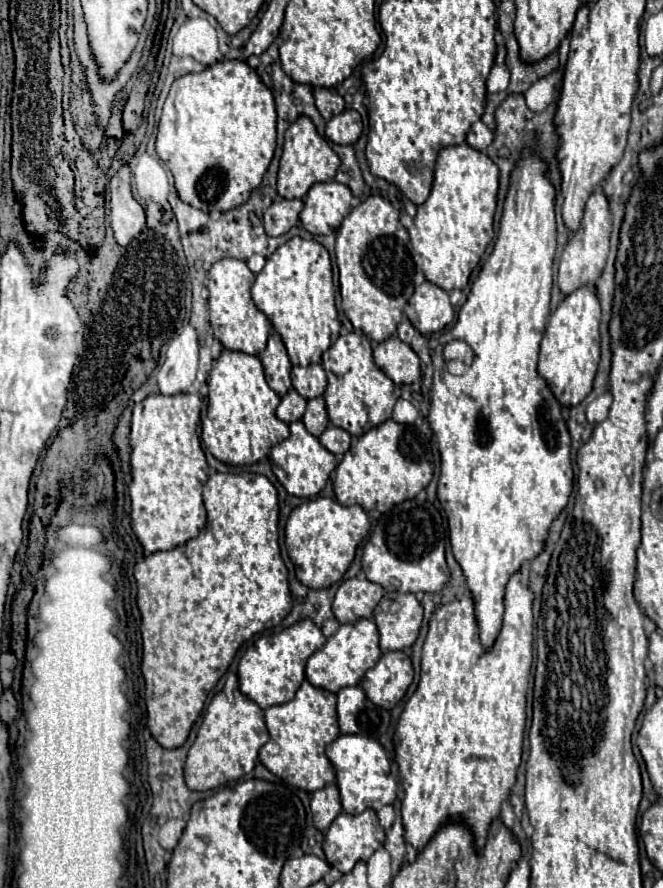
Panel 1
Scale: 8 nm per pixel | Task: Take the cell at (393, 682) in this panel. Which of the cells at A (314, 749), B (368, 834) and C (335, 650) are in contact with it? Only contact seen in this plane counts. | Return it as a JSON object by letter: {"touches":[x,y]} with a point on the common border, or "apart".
{"A":"apart","B":"apart","C":{"touches":[370,668]}}

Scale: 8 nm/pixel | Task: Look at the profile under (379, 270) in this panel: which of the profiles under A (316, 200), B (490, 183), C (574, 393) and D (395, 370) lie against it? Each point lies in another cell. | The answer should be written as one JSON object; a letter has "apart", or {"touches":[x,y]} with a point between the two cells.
{"A":{"touches":[343,219]},"B":{"touches":[409,251]},"C":"apart","D":{"touches":[385,339]}}

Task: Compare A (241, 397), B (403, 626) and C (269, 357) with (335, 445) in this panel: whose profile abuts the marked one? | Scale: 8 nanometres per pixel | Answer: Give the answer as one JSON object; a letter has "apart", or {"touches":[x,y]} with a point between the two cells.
{"A":"apart","B":"apart","C":"apart"}

